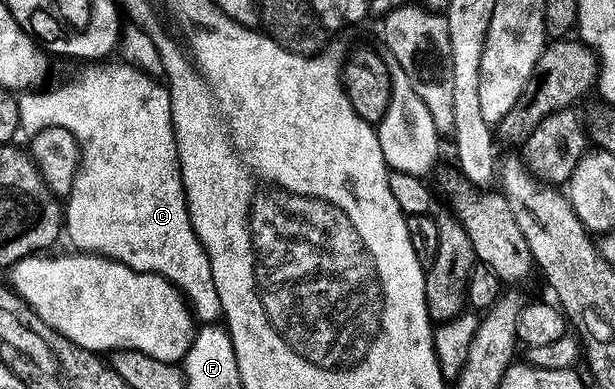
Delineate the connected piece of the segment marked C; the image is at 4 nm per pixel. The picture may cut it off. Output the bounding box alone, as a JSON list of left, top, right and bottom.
[18,60,221,323]

